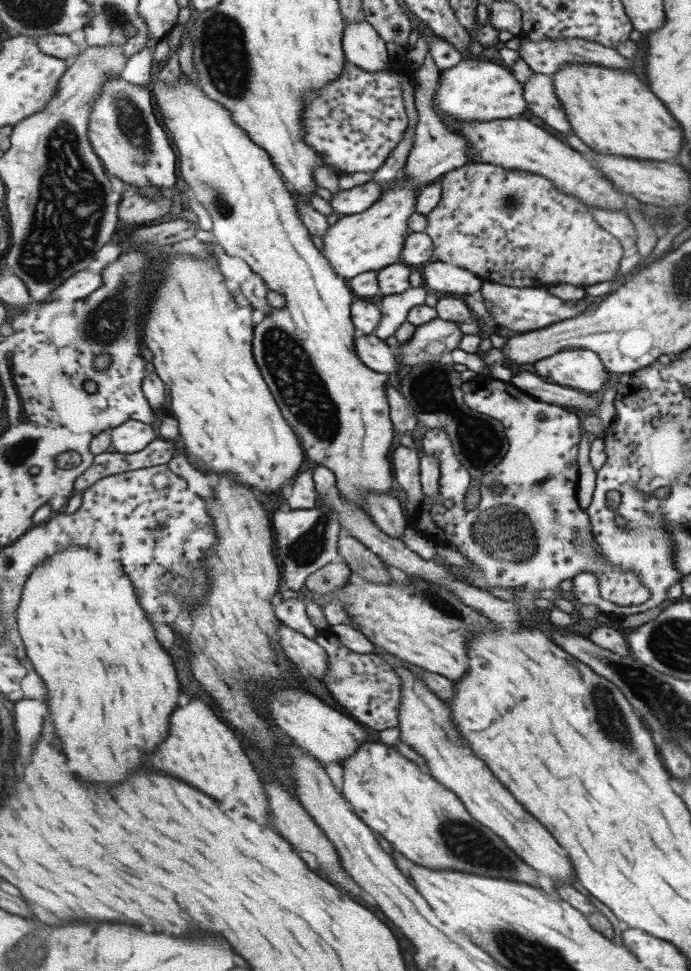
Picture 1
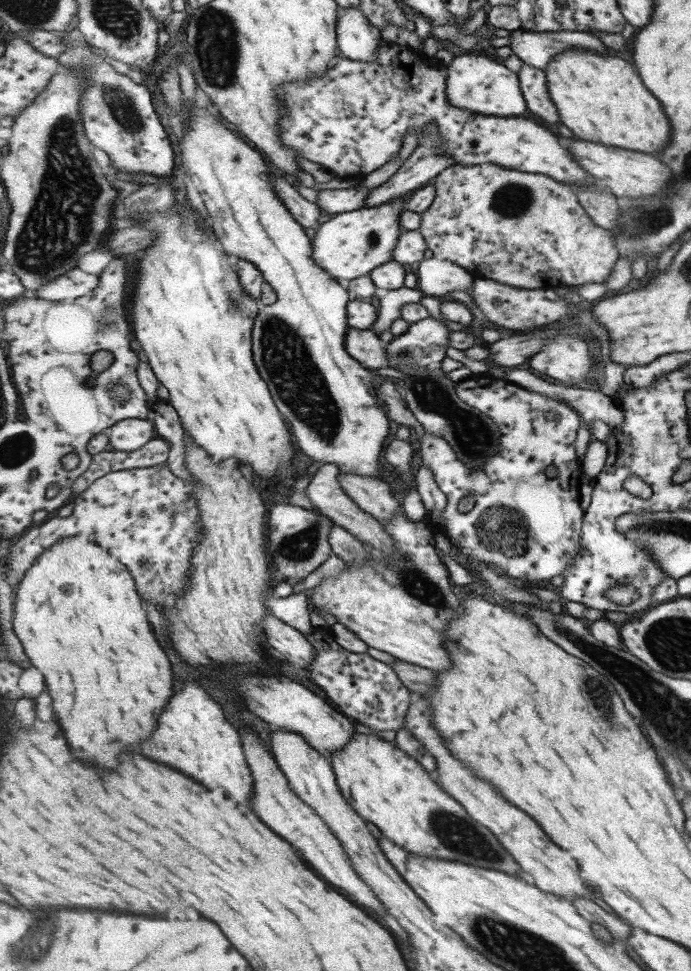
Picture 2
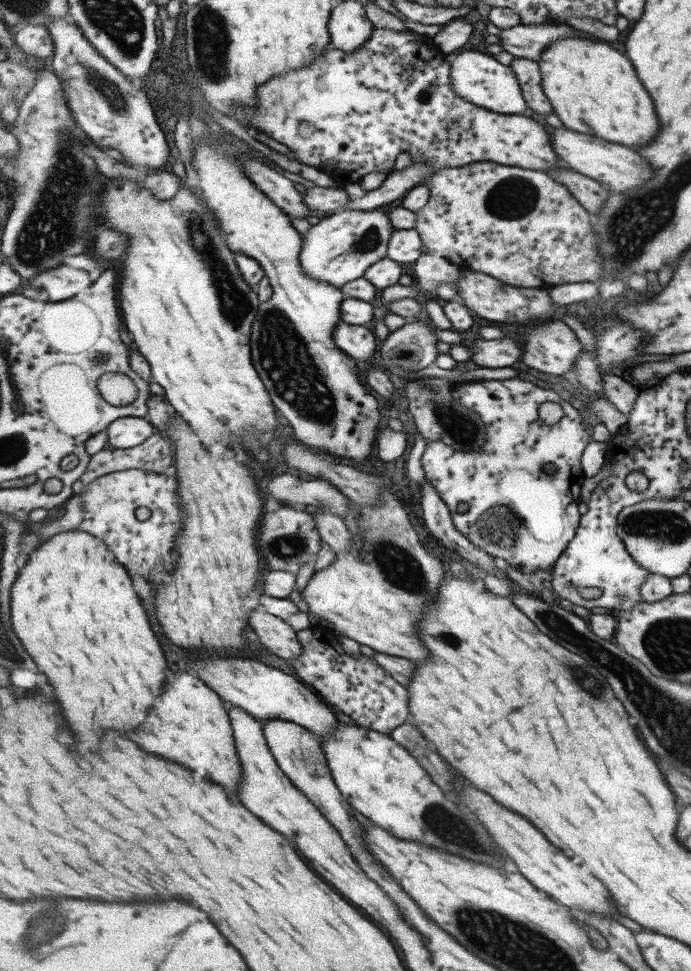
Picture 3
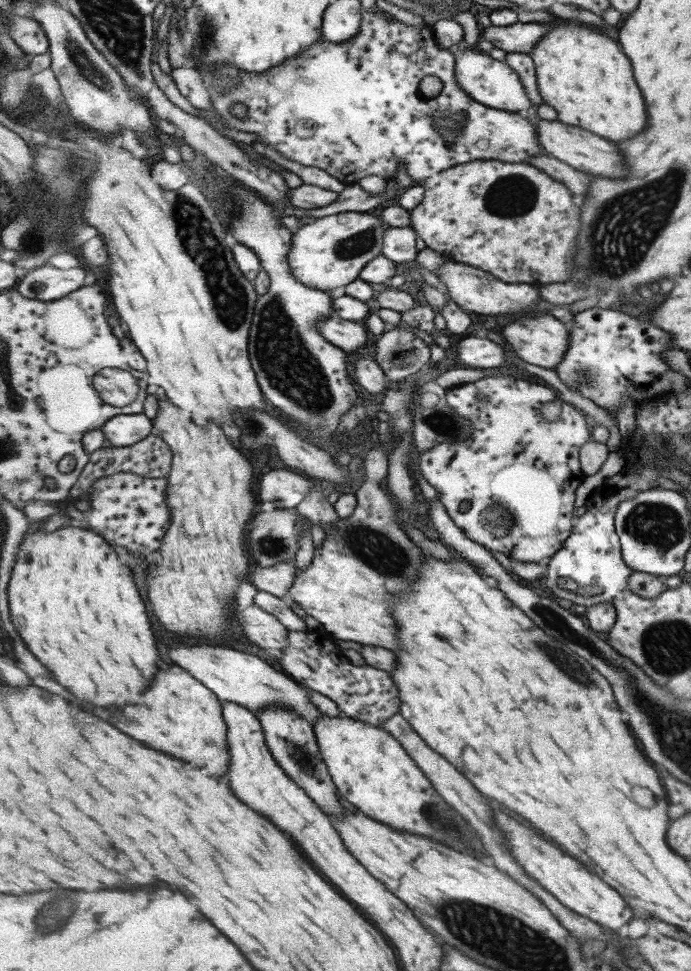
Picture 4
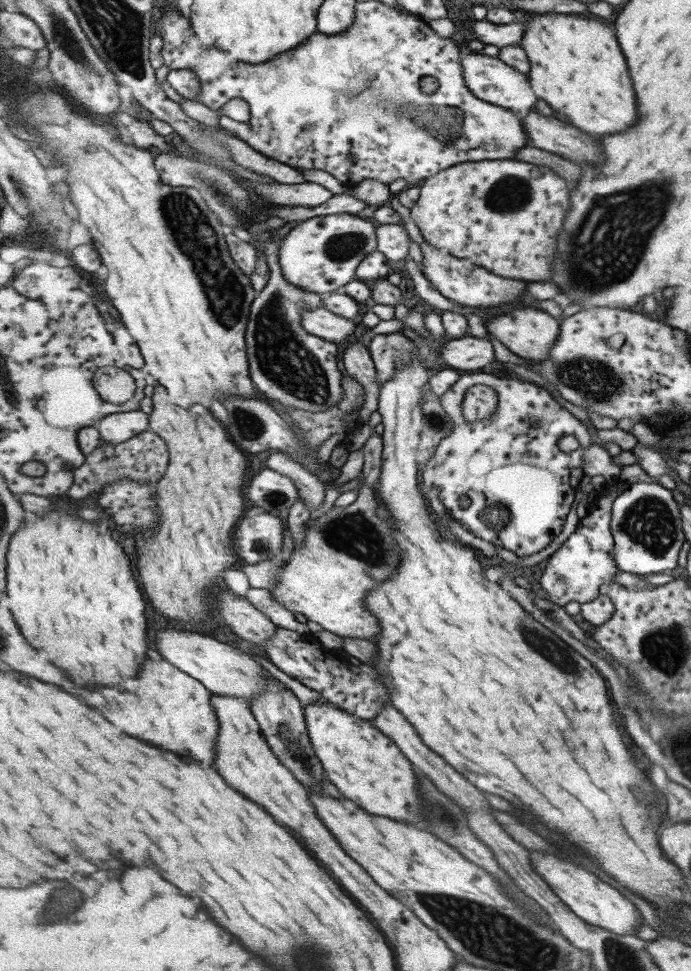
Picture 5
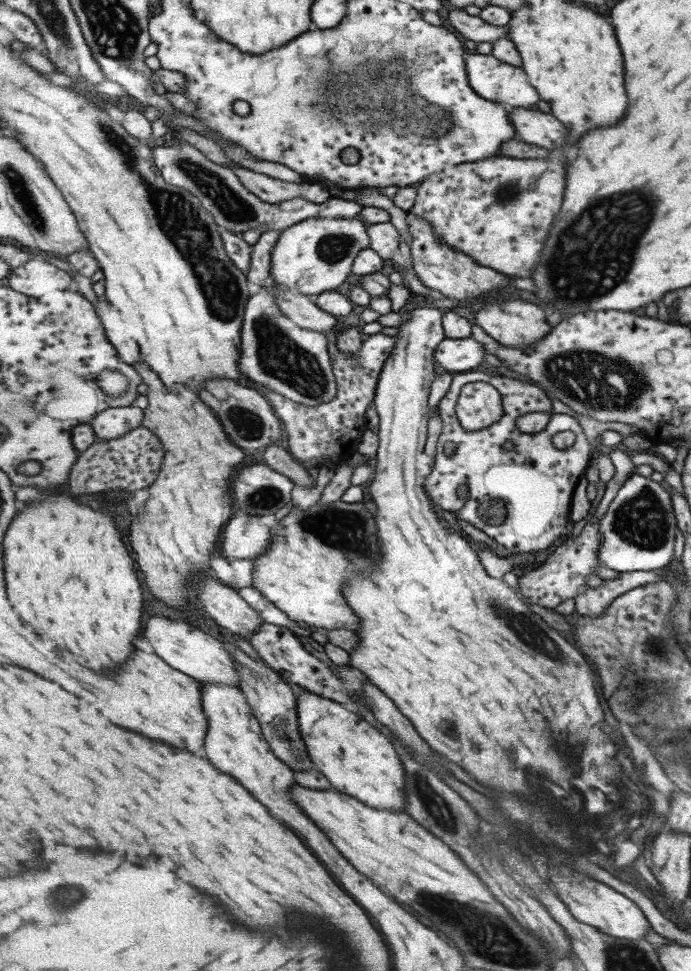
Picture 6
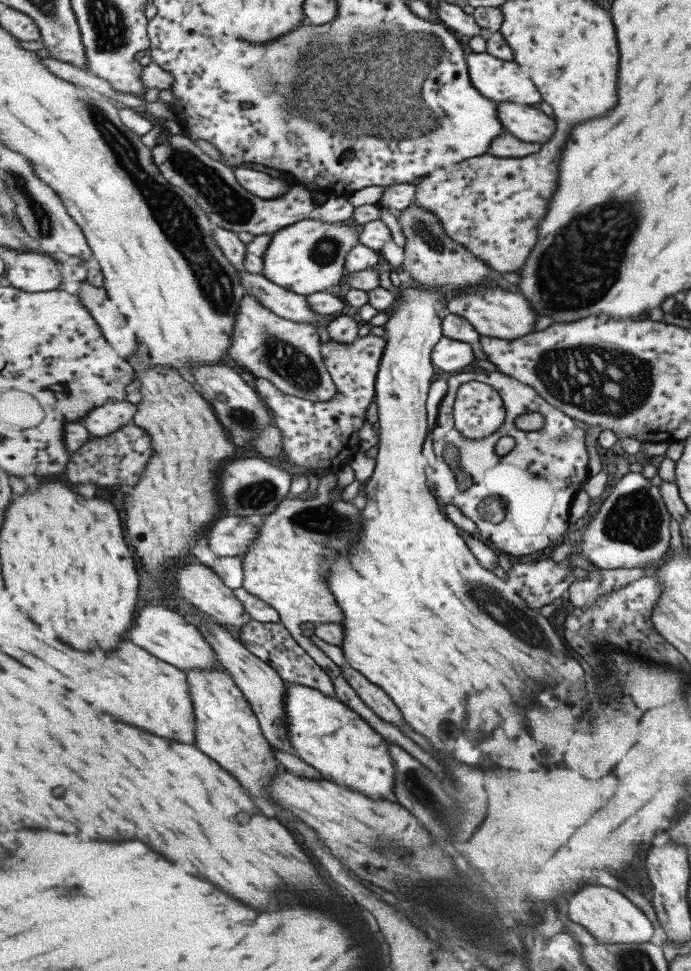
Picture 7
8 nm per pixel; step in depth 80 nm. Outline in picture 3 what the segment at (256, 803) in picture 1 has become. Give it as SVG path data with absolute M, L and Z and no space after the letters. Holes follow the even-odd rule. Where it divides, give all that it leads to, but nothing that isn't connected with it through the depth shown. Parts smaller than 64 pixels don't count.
M169 676L163 694L159 696L159 700L155 700L153 708L149 710L149 716L145 720L145 724L133 732L129 732L131 740L135 740L143 750L147 752L155 752L167 760L175 760L183 766L187 766L189 770L201 772L203 776L207 776L209 780L215 780L219 784L223 784L227 790L237 790L242 781L242 764L236 747L234 737L234 728L229 720L229 715L224 700L219 698L219 693L212 689L203 679L198 676Z

